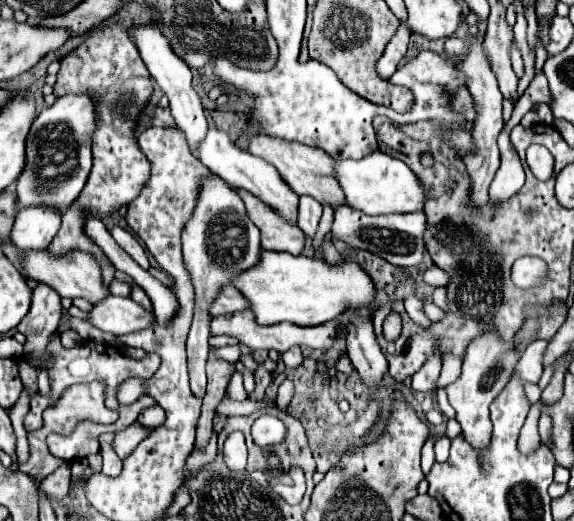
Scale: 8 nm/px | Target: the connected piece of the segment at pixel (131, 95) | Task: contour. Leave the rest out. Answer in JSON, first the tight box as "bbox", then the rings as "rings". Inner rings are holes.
{"bbox":[49,23,151,287],"rings":[[[113,23],[103,29],[93,31],[75,51],[61,59],[61,69],[57,73],[55,97],[67,93],[97,93],[97,101],[101,101],[101,113],[97,119],[97,133],[93,135],[93,169],[89,175],[89,185],[81,191],[71,207],[65,211],[61,233],[53,239],[49,251],[65,253],[69,249],[81,249],[93,253],[101,261],[103,283],[109,287],[113,281],[113,265],[109,259],[97,251],[97,247],[85,237],[83,221],[86,212],[93,209],[97,217],[109,215],[109,211],[117,211],[119,205],[127,205],[137,197],[141,185],[149,179],[149,161],[137,149],[137,141],[133,139],[133,127],[139,111],[151,97],[151,75],[141,61],[137,47],[127,35],[127,27],[123,23]]]}

